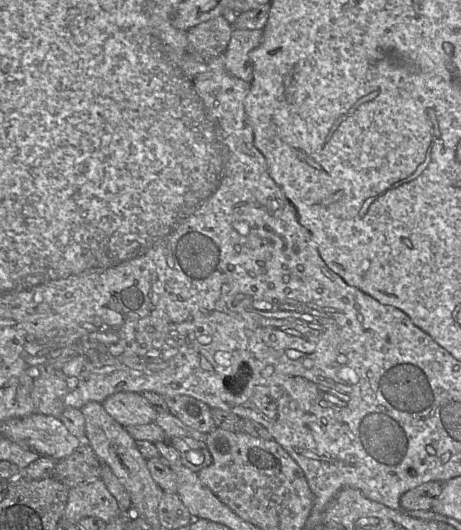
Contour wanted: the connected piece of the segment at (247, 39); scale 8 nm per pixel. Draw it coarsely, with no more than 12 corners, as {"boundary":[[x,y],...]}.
{"boundary":[[261,29],[233,31],[224,52],[232,76],[252,82]]}

